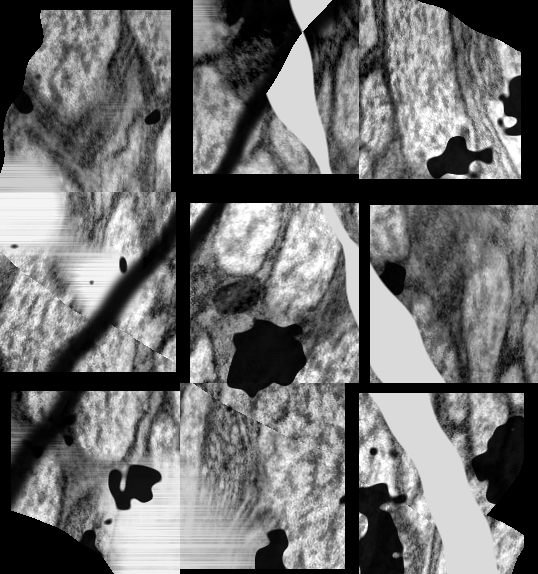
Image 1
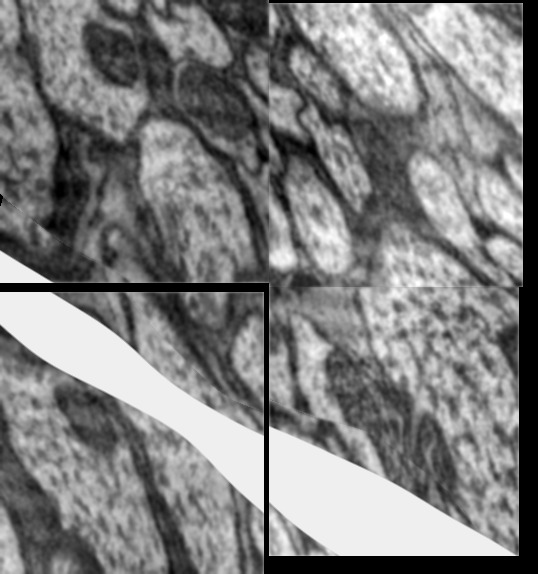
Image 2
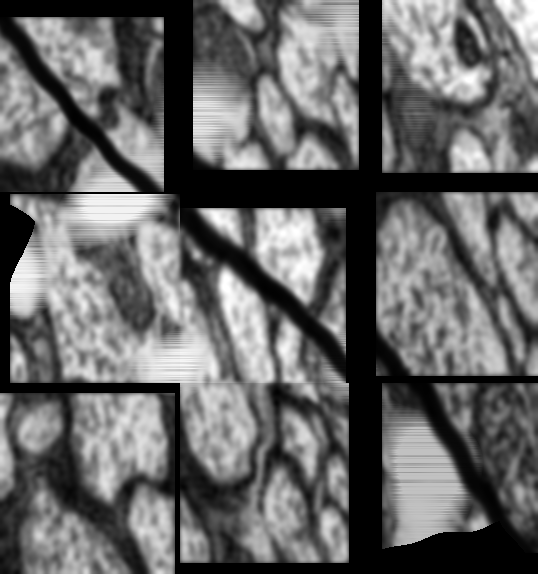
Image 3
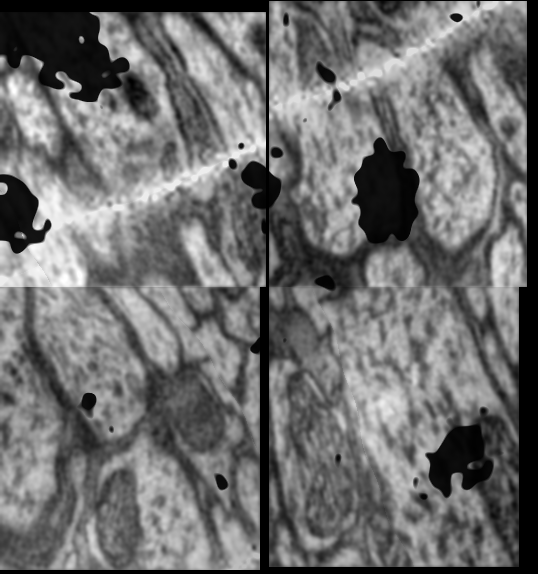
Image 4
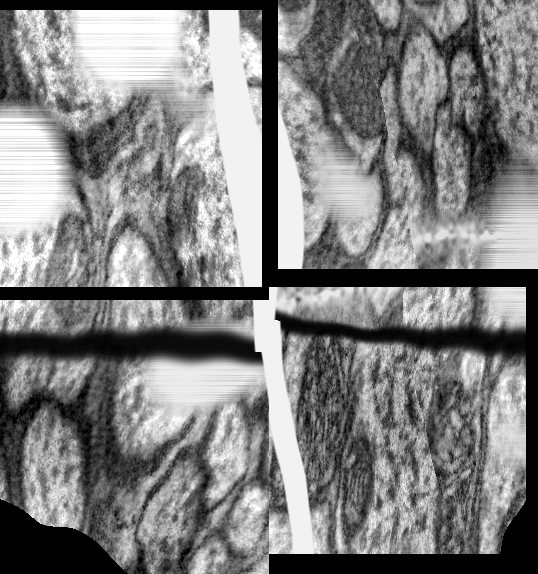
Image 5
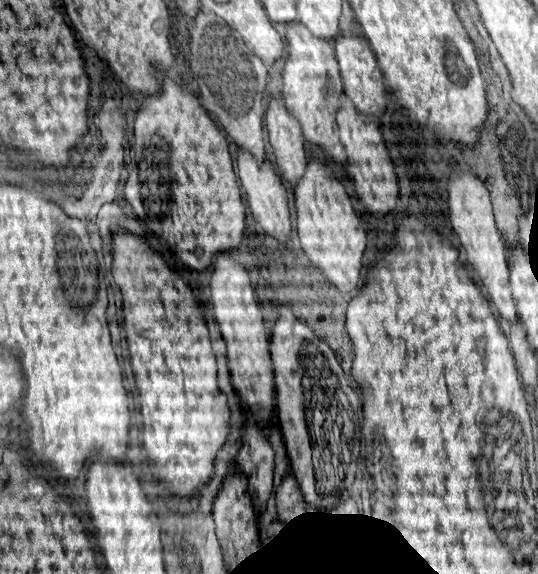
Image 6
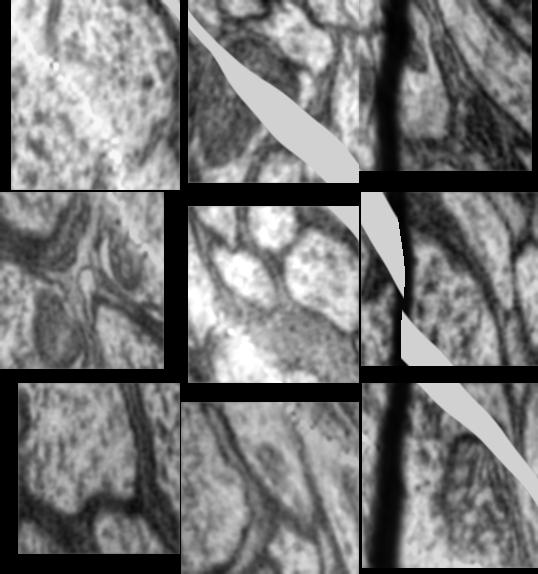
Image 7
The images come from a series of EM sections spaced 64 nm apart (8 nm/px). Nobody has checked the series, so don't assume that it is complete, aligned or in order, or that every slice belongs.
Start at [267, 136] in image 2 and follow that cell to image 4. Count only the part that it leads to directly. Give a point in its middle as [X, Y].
[254, 496]

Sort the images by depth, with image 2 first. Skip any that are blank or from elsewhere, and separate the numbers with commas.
2, 1, 5, 3, 6, 7, 4

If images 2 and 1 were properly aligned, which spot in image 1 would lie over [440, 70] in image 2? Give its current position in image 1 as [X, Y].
[498, 156]

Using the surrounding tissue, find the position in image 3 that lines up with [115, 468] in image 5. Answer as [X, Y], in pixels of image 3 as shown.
[221, 493]

